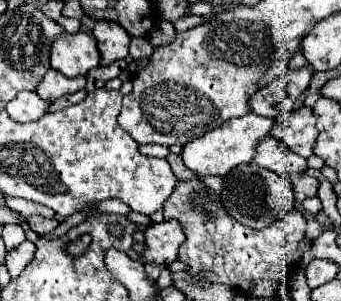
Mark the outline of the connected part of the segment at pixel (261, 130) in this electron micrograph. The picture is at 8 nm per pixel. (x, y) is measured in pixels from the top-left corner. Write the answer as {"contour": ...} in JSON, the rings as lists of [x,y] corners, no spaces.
{"contour":[[[247,113],[243,117],[229,119],[221,127],[205,133],[201,139],[193,139],[193,143],[187,143],[183,147],[181,159],[183,159],[185,167],[195,171],[199,177],[205,177],[205,175],[225,175],[233,167],[237,167],[241,163],[253,161],[255,147],[259,145],[259,141],[269,137],[273,125],[275,125],[273,119],[261,117],[261,115],[255,115],[255,113]]]}

